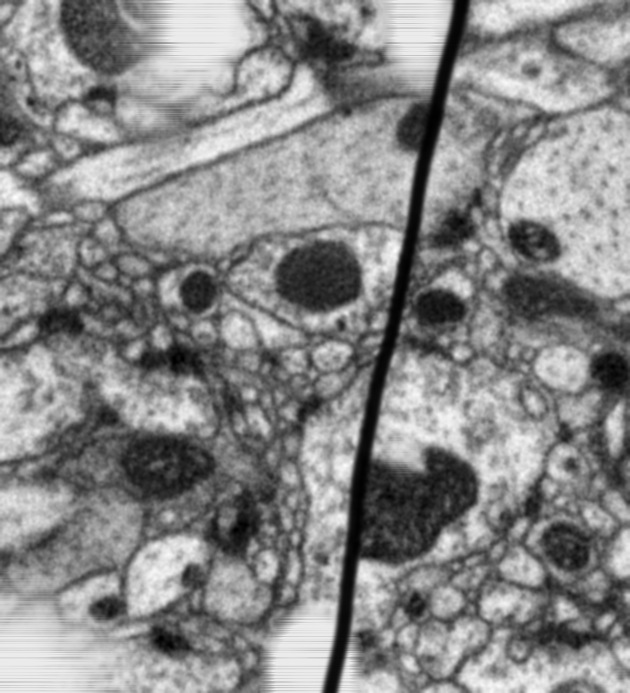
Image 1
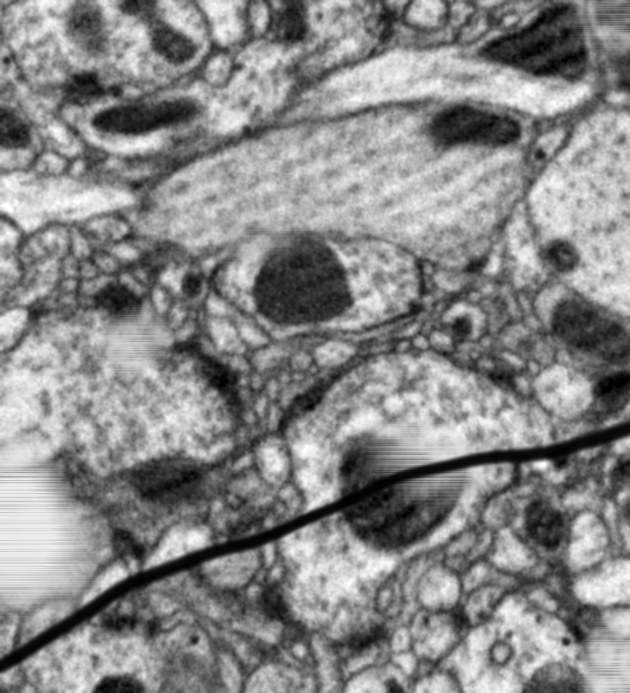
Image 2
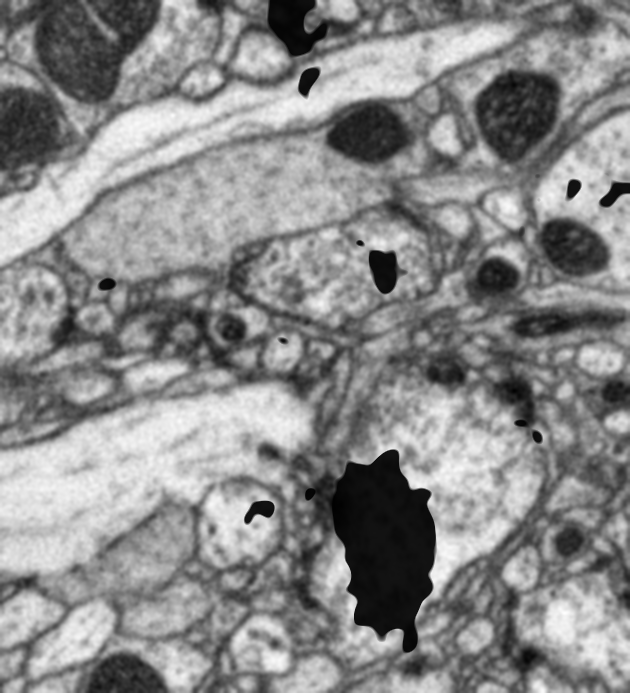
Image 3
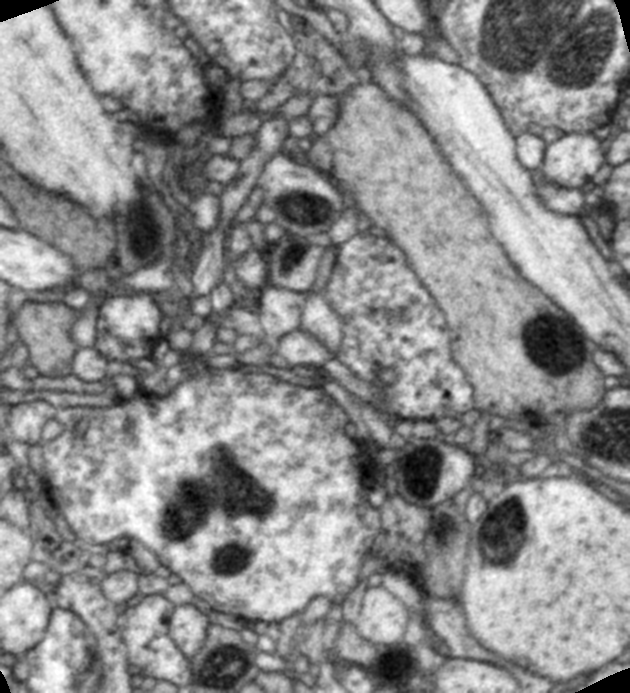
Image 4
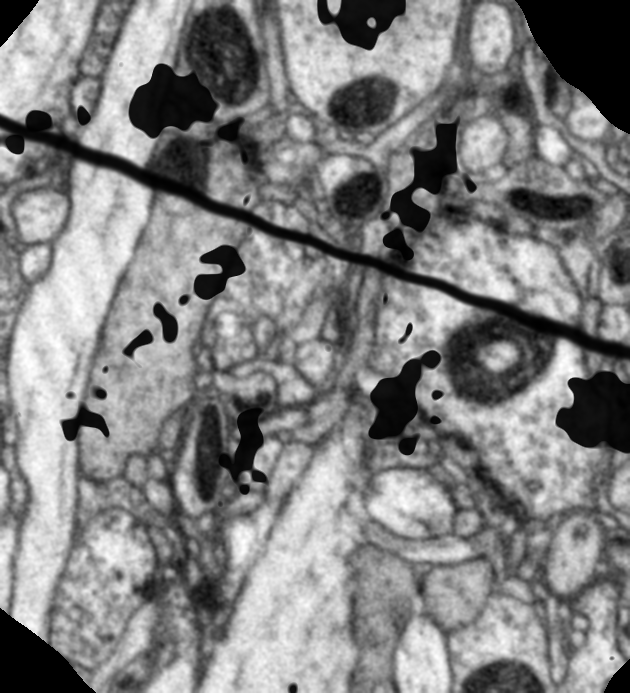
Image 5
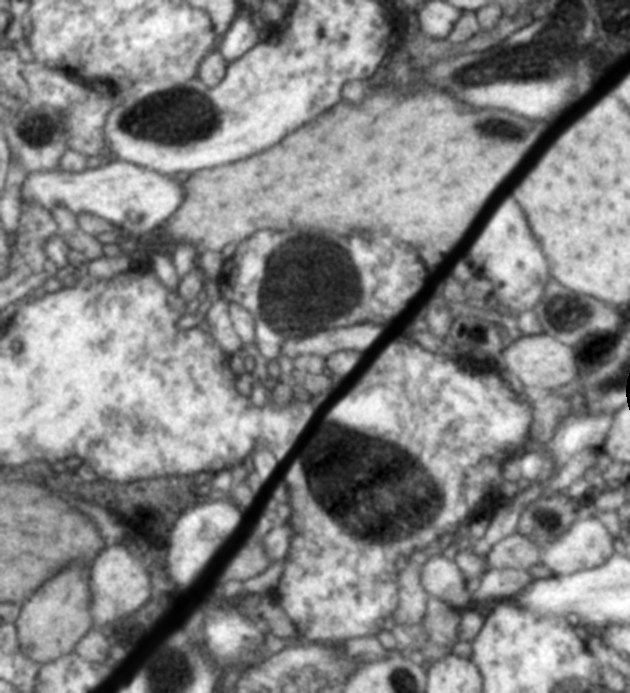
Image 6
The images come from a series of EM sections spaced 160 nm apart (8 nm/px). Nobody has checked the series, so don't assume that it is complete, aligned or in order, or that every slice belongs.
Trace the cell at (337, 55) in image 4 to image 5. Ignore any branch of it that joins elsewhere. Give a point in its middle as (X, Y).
(94, 498)

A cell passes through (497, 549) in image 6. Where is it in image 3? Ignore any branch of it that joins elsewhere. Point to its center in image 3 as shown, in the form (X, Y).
(520, 572)

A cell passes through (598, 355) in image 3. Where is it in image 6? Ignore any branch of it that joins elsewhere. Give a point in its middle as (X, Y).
(541, 362)

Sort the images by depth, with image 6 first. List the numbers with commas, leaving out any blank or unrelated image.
6, 2, 1, 4, 5, 3

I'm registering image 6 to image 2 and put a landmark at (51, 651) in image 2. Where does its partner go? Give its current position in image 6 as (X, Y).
(64, 680)

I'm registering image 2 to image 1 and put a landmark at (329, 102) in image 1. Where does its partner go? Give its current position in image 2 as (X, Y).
(320, 104)

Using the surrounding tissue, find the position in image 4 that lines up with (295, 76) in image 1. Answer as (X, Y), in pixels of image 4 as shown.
(556, 214)

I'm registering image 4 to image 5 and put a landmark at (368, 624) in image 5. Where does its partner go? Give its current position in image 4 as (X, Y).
(58, 228)

